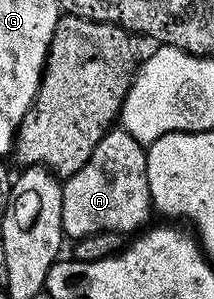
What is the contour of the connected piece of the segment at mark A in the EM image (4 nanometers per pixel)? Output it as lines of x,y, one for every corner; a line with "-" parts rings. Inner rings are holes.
121,127
111,128
104,139
100,139
96,151
92,151
88,163
84,163
76,175
65,178
62,186
62,232
67,238
74,239
93,237
104,231
134,235
147,224
145,221
150,213
152,206
143,142
128,135

